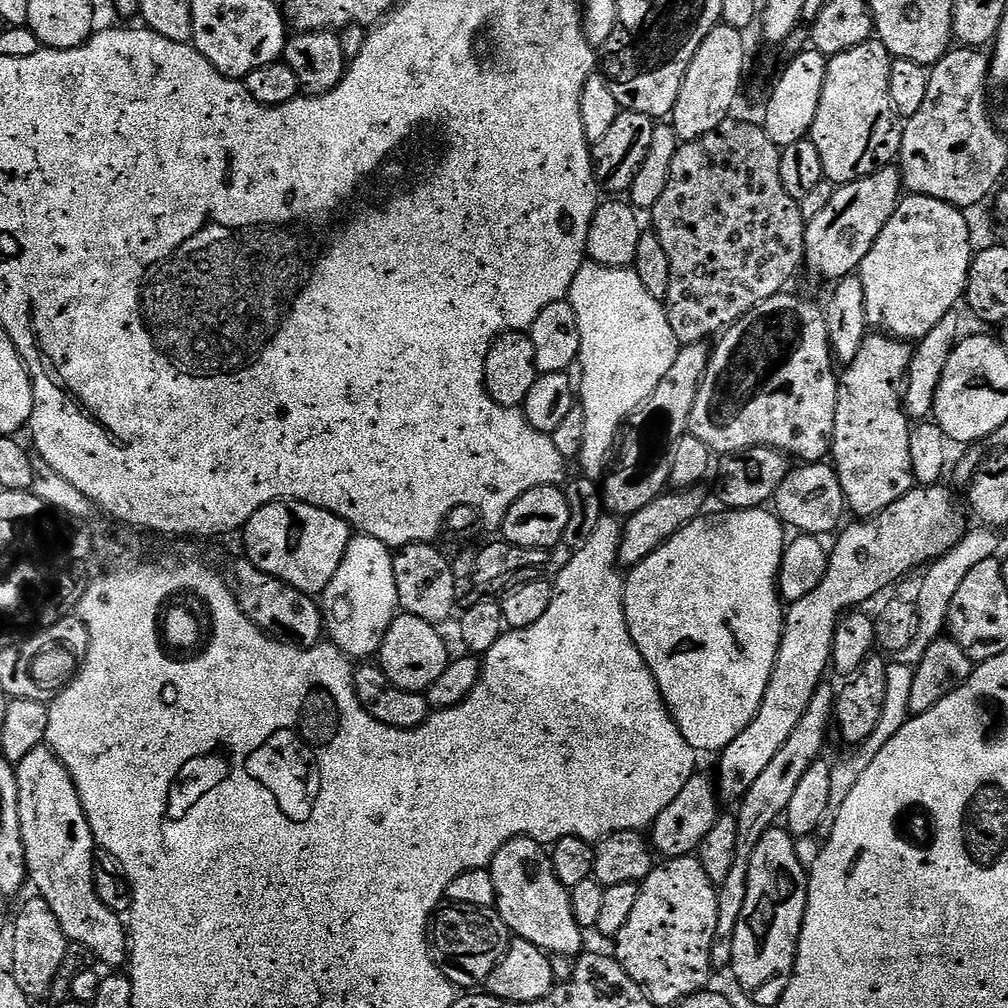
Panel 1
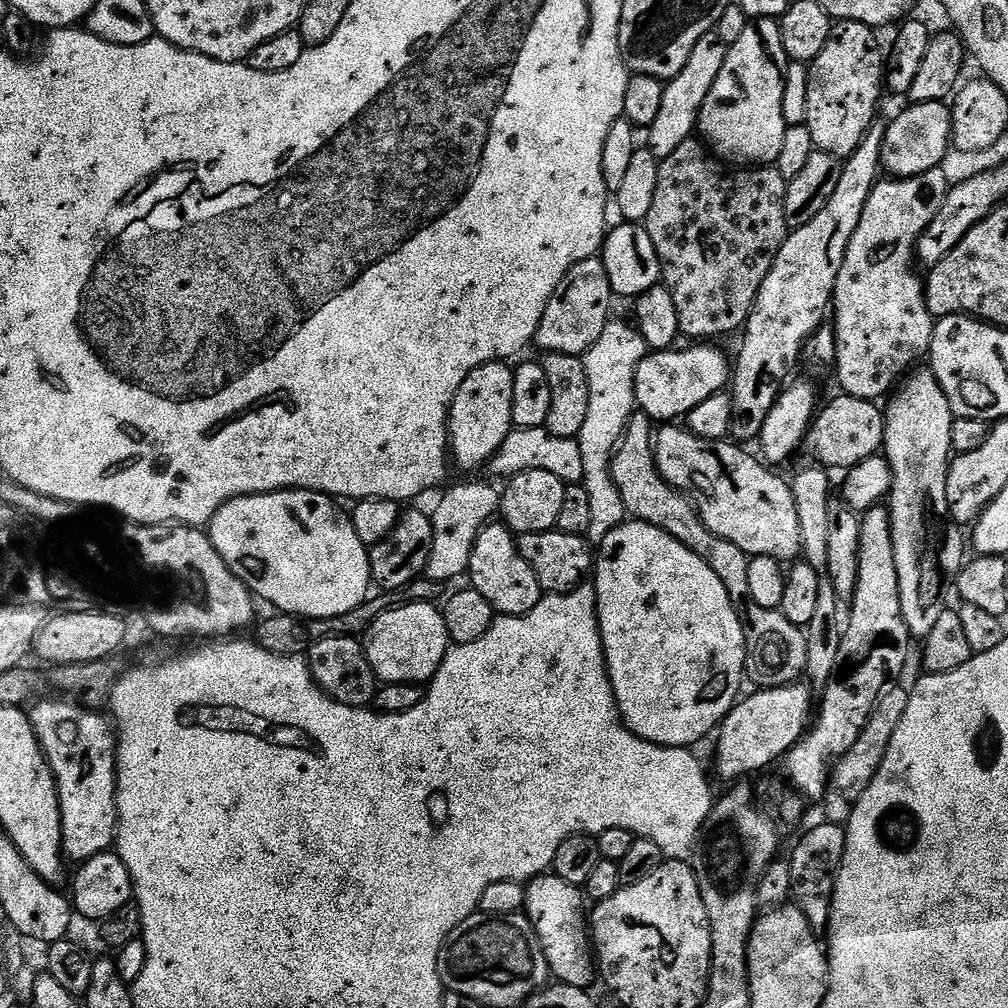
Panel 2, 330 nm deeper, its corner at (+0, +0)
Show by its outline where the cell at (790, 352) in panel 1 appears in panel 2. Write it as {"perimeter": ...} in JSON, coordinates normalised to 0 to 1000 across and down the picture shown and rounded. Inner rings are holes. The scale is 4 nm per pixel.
{"perimeter":[[[710,343],[644,348],[629,375],[631,405],[649,419],[671,419],[674,413],[682,415],[685,407],[700,399],[700,395],[719,388],[724,381],[724,357],[706,344]]]}

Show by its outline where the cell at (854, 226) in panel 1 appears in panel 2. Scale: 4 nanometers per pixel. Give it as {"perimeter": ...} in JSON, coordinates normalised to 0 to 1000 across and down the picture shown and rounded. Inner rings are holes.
{"perimeter":[[[936,99],[902,102],[885,120],[880,120],[873,166],[882,176],[898,179],[934,166],[944,147],[944,108]]]}

